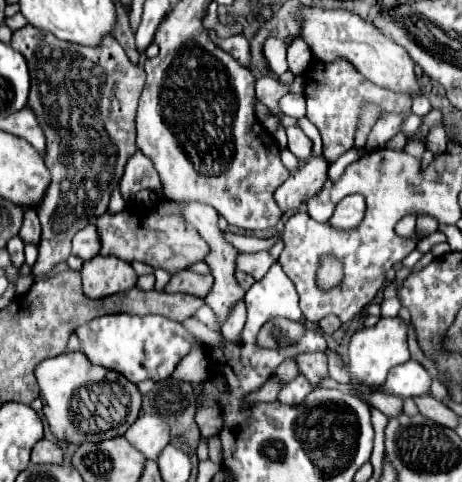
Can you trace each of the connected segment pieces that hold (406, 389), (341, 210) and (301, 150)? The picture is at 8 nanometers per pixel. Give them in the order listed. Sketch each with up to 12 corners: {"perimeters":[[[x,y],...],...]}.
{"perimeters":[[[417,360],[389,370],[383,388],[405,398],[427,394],[431,376]],[[359,194],[343,198],[329,224],[355,230],[365,214]],[[297,126],[287,128],[287,148],[307,160],[311,140]]]}

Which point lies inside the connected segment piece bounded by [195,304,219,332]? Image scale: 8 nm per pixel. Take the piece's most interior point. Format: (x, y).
(205, 315)

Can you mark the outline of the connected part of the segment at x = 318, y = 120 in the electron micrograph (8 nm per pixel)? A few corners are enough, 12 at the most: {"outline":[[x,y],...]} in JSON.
{"outline":[[345,60],[303,72],[307,118],[333,162],[353,146],[361,102],[381,116],[411,100]]}

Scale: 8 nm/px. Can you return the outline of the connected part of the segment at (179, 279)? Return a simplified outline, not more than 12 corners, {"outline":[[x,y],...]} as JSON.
{"outline":[[193,270],[171,276],[165,292],[205,298],[205,276]]}

